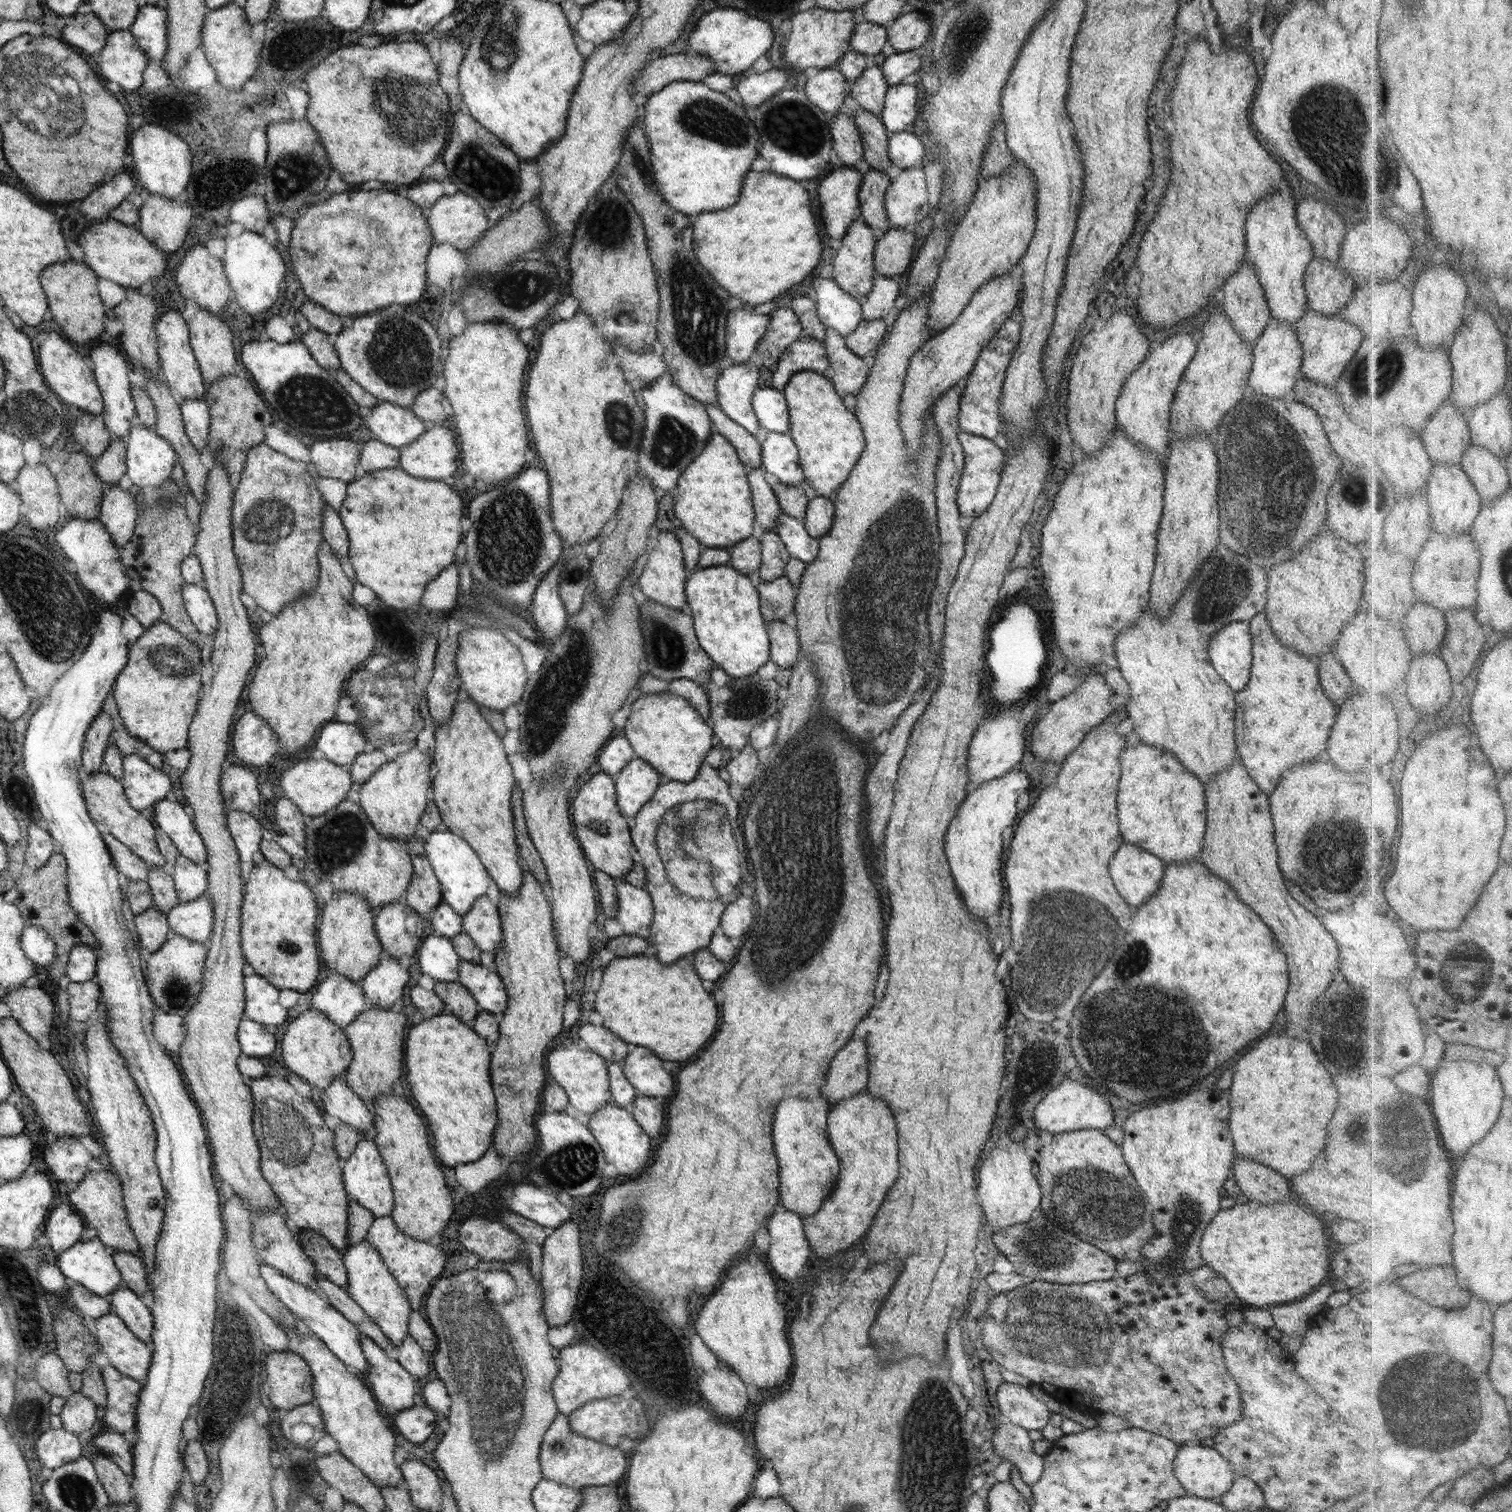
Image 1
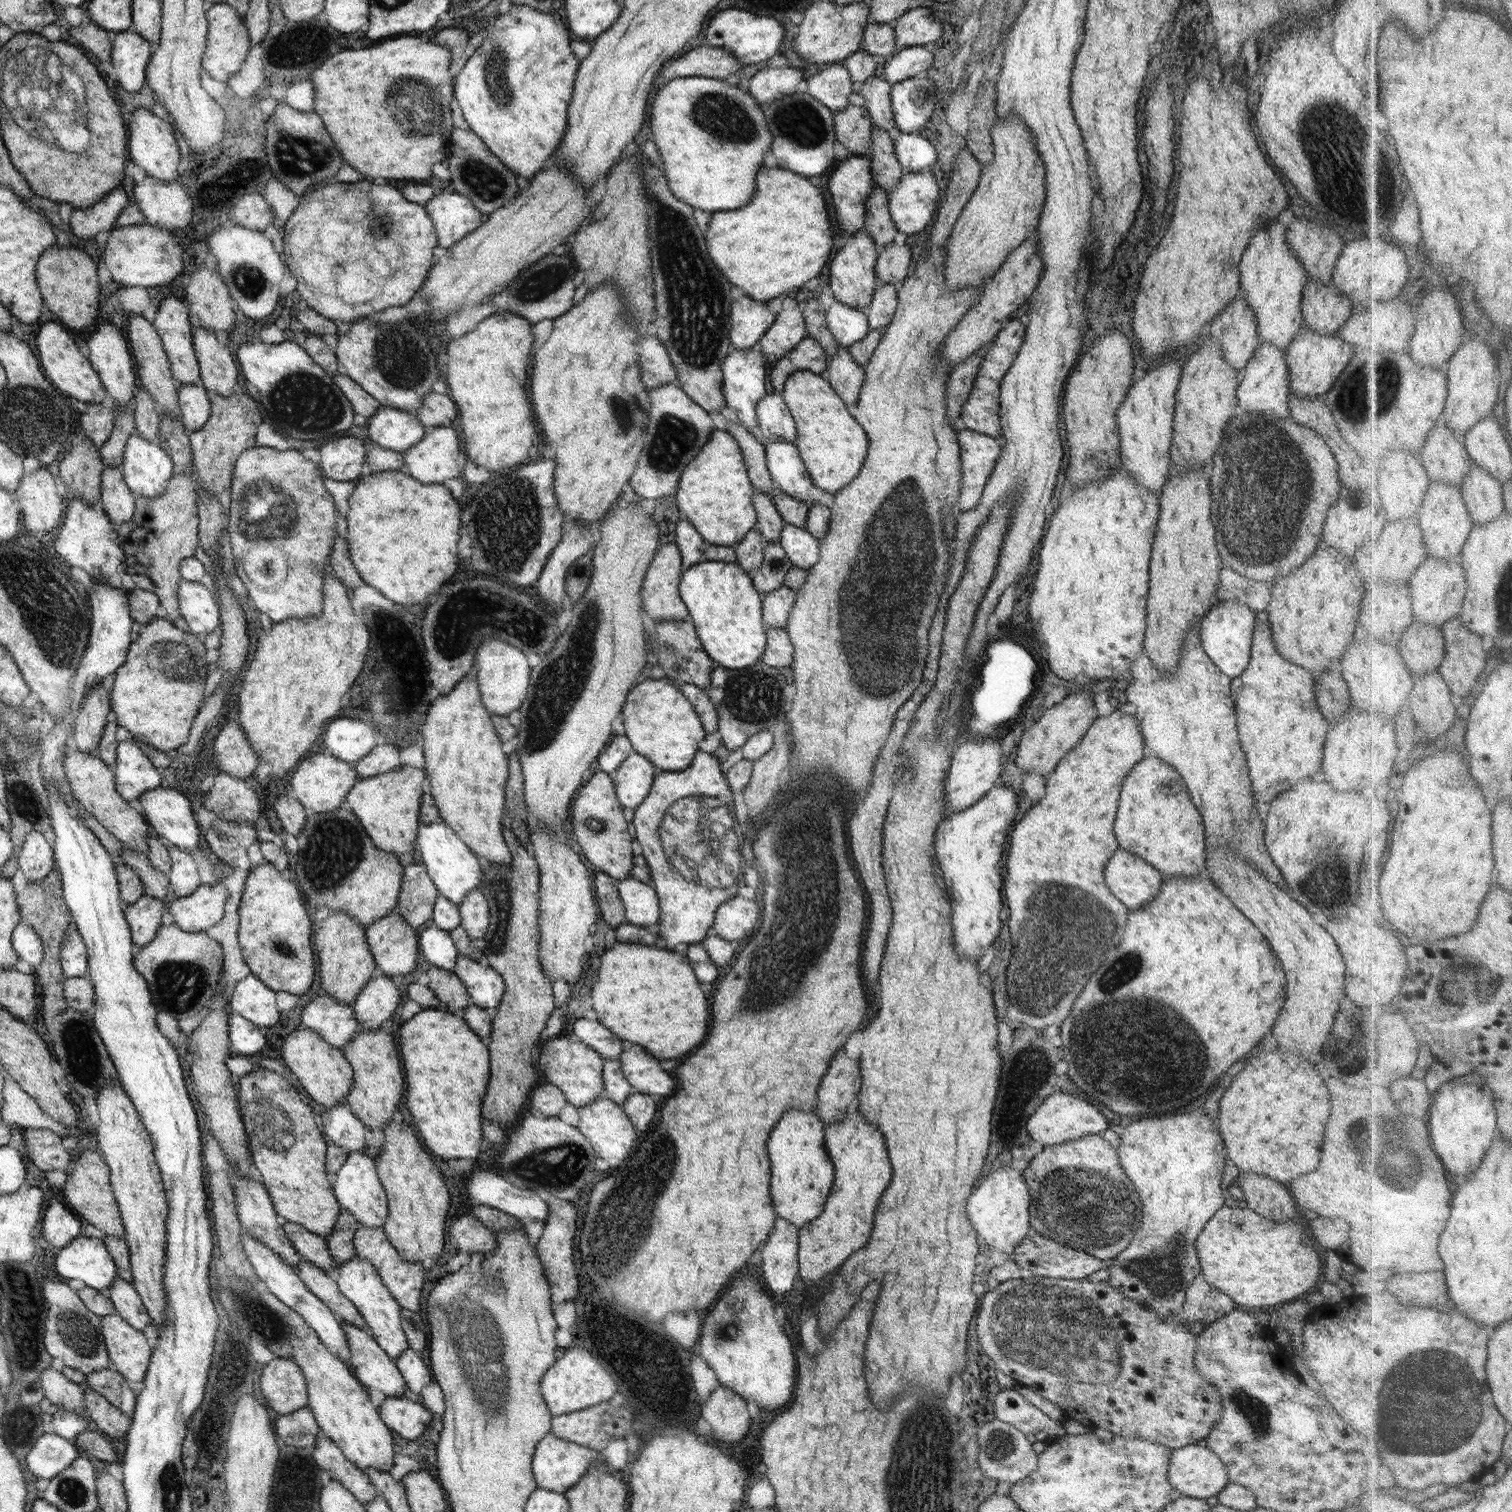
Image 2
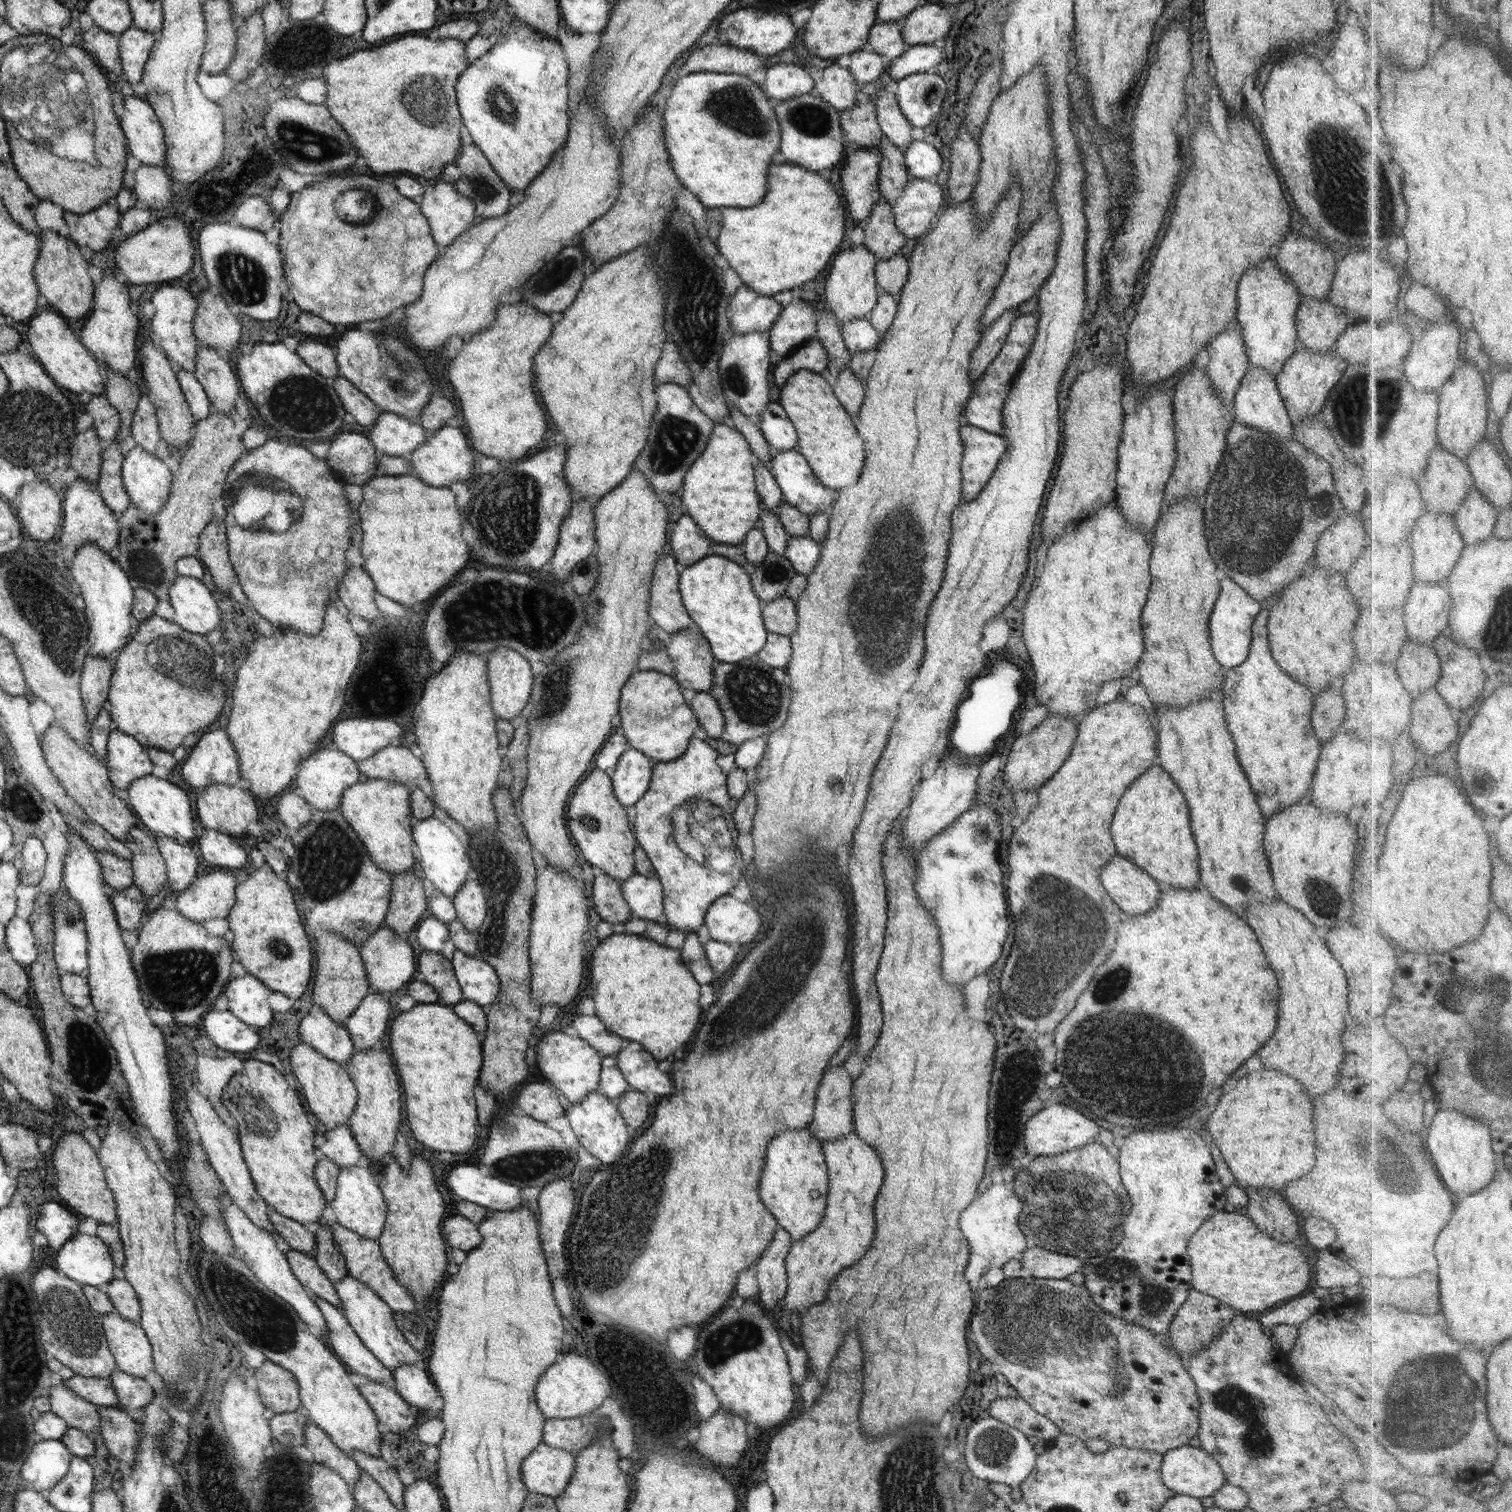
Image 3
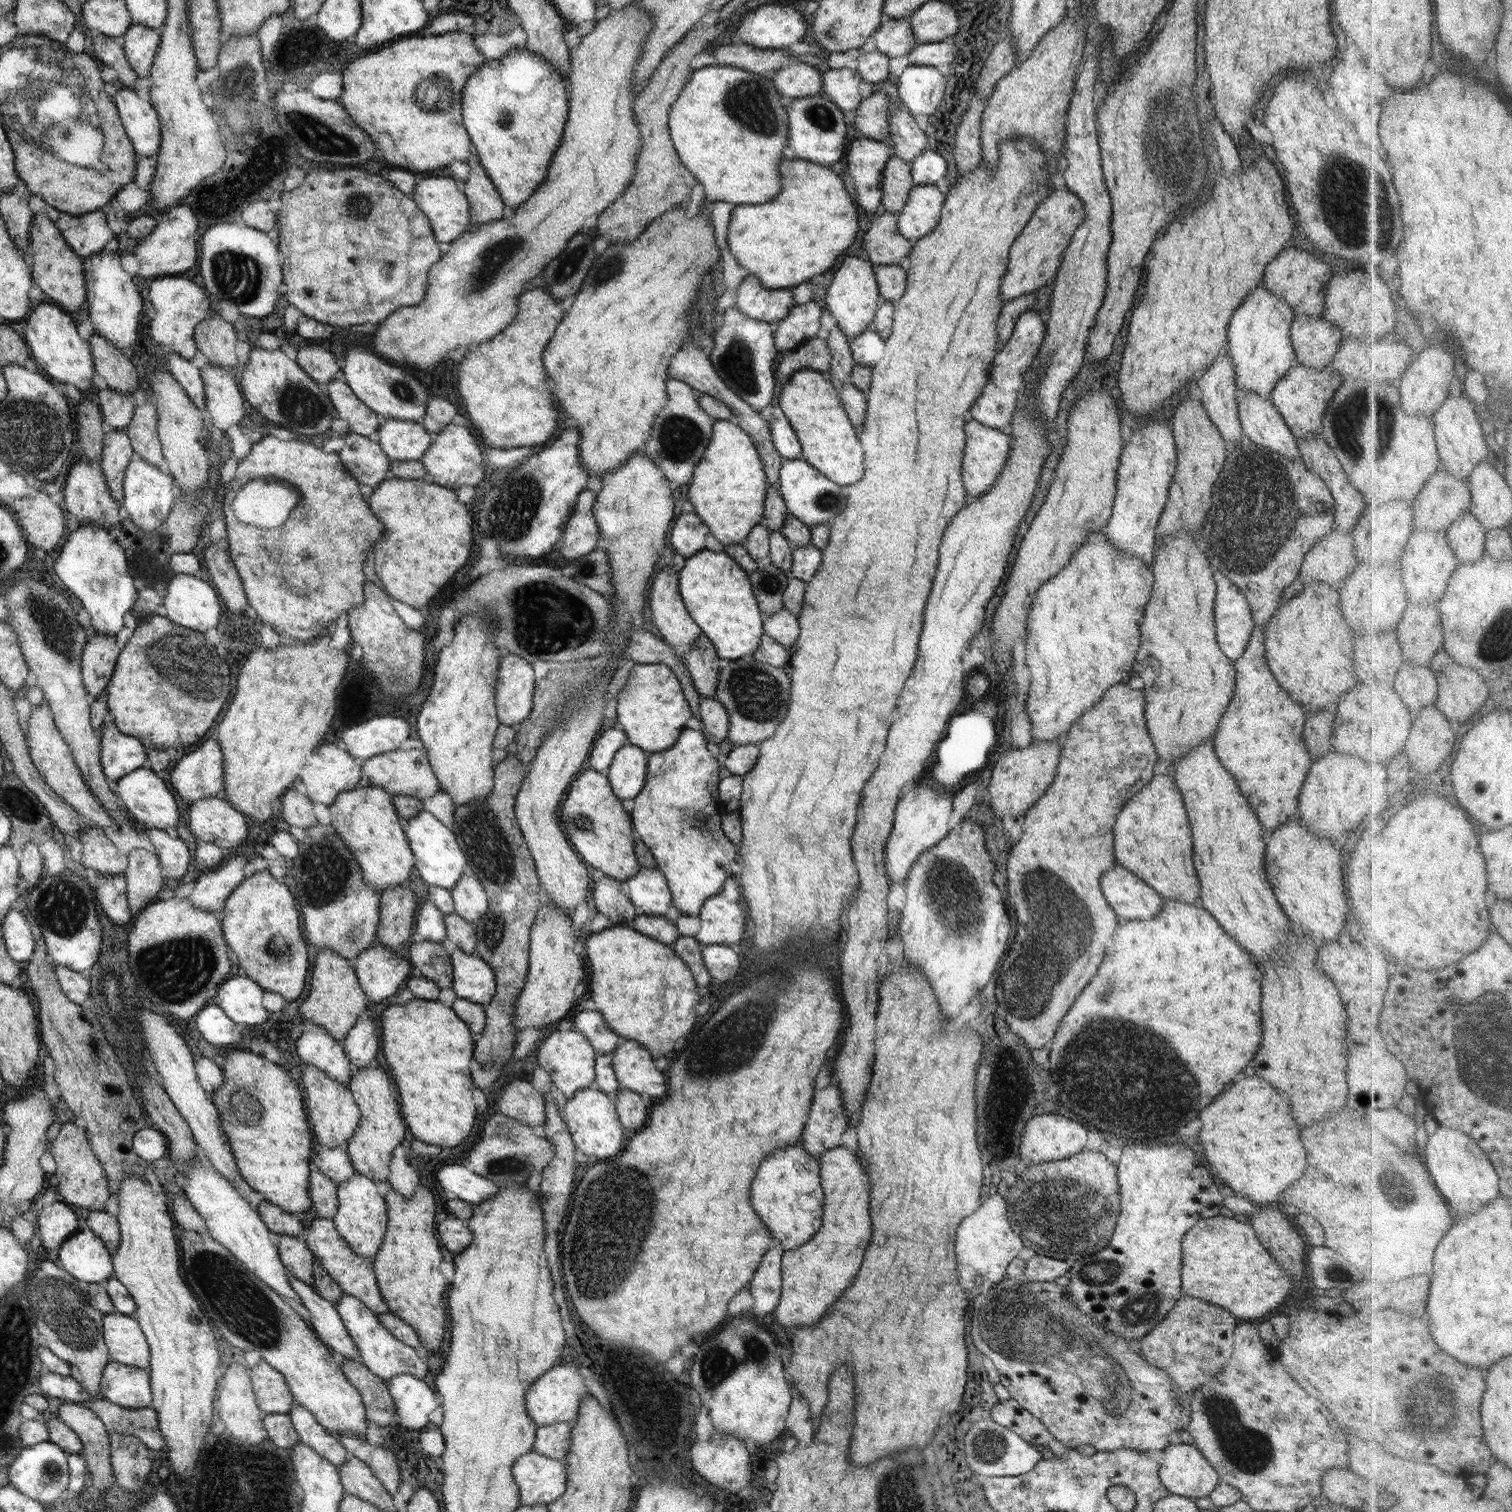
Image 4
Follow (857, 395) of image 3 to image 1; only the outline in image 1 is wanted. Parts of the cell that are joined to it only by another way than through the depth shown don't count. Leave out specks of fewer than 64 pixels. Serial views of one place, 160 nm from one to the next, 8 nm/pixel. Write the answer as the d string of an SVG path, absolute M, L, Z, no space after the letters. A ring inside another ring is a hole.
M826 327L826 338L823 341L825 344L827 359L829 360L830 370L834 370L834 376L831 378L832 384L835 386L835 391L842 397L846 397L847 394L854 392L858 393L864 386L869 375L870 368L866 365L866 362L859 356L856 356L846 344L845 337L840 336L836 330Z

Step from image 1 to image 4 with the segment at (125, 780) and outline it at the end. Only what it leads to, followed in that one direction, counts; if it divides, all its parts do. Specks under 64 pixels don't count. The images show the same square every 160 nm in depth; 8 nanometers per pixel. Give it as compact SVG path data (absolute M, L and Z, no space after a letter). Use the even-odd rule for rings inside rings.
M113 721L100 727L100 738L102 738L104 774L112 778L113 782L142 768L142 764L146 762L148 746L144 746L140 740L132 736L122 734Z

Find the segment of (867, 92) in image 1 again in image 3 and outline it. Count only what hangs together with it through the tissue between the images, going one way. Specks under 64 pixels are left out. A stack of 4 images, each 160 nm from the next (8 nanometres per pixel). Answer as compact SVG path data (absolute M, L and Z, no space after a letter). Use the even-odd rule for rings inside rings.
M884 87L872 99L876 105L877 119L883 136L888 137L889 141L901 150L908 148L914 140L910 133L913 126L899 107L897 96Z

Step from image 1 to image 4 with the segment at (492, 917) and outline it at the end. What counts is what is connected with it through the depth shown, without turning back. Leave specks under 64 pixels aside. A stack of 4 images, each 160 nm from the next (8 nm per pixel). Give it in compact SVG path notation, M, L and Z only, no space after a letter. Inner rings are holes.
M464 873L458 884L451 888L451 897L455 913L473 924L488 910L486 889L480 884L480 880L468 873Z

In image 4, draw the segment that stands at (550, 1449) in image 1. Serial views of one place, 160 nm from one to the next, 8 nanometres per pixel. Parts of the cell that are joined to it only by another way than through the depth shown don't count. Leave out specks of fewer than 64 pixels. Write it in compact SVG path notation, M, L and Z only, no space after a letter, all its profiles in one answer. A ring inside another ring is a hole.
M532 1451L514 1464L514 1477L519 1486L519 1499L524 1506L548 1505L566 1490L564 1459L556 1460Z

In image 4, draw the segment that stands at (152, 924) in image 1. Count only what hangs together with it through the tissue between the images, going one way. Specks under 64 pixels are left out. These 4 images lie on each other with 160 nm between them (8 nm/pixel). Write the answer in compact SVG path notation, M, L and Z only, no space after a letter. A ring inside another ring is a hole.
M123 874L98 875L96 898L104 908L105 916L112 922L129 927L134 919L128 908L127 882Z

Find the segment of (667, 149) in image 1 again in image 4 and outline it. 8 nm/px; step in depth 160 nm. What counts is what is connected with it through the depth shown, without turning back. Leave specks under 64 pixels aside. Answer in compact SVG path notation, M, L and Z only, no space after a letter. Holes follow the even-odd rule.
M708 65L694 69L669 116L670 136L684 168L706 188L708 200L722 200L732 204L760 204L770 202L782 190L778 164L782 162L782 148L788 142L788 113L780 104L781 94L770 75L761 75L740 67Z

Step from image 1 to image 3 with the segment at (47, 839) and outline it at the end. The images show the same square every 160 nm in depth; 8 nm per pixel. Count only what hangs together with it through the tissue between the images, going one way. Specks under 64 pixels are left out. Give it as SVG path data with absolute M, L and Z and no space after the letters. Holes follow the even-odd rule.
M27 838L20 846L21 852L14 861L20 867L23 883L26 886L36 886L43 877L47 852L41 839Z

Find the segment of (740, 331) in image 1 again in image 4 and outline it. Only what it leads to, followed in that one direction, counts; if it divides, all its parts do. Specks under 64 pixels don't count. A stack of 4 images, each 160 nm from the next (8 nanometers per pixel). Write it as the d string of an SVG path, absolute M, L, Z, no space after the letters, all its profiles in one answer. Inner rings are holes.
M748 276L736 294L736 306L750 318L776 324L795 305L791 289L768 290L756 276Z

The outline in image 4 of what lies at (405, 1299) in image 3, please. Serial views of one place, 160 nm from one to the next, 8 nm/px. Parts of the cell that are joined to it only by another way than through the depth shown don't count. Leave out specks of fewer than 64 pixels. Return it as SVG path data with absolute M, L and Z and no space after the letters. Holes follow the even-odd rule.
M315 1218L308 1227L308 1235L304 1239L307 1245L310 1247L311 1251L315 1254L316 1264L320 1263L322 1268L328 1272L330 1278L336 1281L336 1284L340 1286L343 1290L343 1294L349 1294L354 1298L363 1302L374 1314L388 1313L387 1302L383 1299L382 1291L379 1289L378 1279L375 1275L375 1264L374 1257L370 1256L360 1256L356 1254L354 1250L348 1246L348 1243L343 1239L342 1235L339 1233L335 1227L335 1222L330 1218Z

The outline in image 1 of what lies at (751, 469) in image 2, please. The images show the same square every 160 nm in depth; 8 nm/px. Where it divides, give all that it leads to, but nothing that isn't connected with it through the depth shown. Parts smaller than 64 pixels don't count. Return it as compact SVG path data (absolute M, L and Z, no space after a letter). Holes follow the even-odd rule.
M705 404L713 430L722 434L736 449L739 459L750 469L761 467L761 444L743 426L734 422L718 404Z

